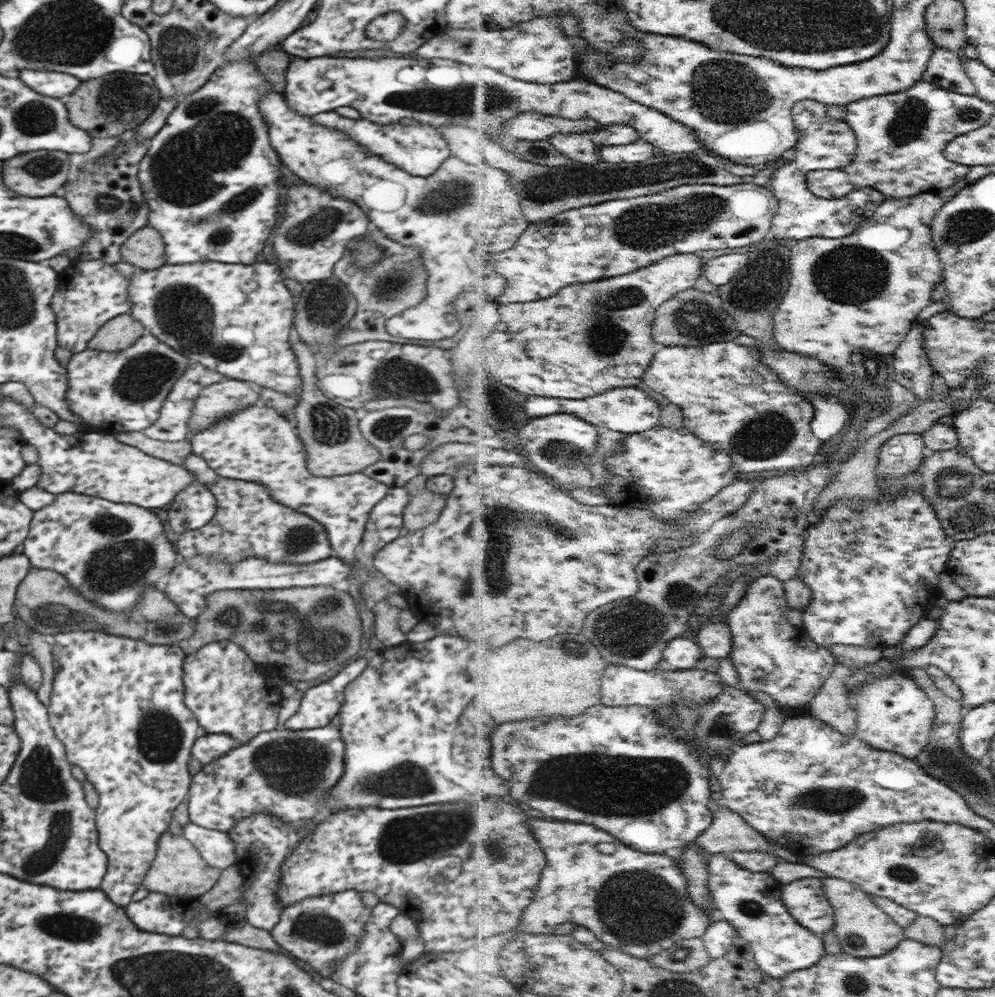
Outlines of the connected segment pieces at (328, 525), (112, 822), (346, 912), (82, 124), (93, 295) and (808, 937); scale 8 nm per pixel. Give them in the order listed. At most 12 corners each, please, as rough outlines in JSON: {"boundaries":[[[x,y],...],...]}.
{"boundaries":[[[257,402],[188,442],[218,476],[317,520],[350,566],[390,487],[310,474],[292,416]],[[53,636],[49,724],[124,908],[201,731],[178,645]],[[352,889],[282,908],[271,935],[328,978],[371,909]],[[152,75],[81,82],[65,106],[92,139],[120,138],[161,99]],[[72,262],[51,300],[57,346],[73,354],[128,313],[129,277]],[[710,854],[717,914],[771,980],[816,966],[825,937],[790,912],[772,872]]]}

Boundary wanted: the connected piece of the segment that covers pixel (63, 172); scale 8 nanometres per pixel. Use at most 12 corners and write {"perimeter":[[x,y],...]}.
{"perimeter":[[30,151],[3,161],[4,184],[43,197],[67,182],[69,154]]}

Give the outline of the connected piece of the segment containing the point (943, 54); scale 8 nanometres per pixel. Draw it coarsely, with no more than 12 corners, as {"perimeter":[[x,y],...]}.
{"perimeter":[[936,47],[924,80],[974,95],[960,56]]}

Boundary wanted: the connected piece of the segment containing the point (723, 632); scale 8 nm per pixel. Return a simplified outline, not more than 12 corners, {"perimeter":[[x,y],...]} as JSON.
{"perimeter":[[728,622],[704,626],[696,639],[705,656],[722,660],[735,650]]}

